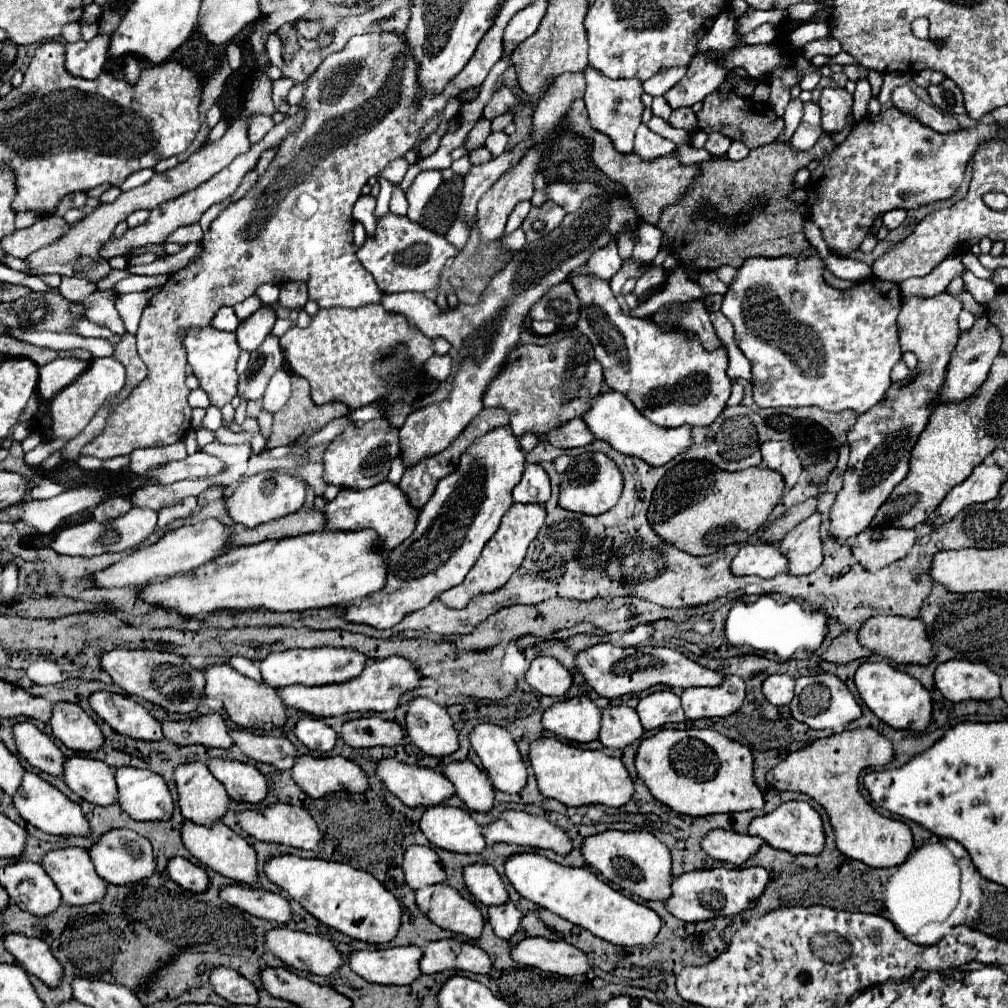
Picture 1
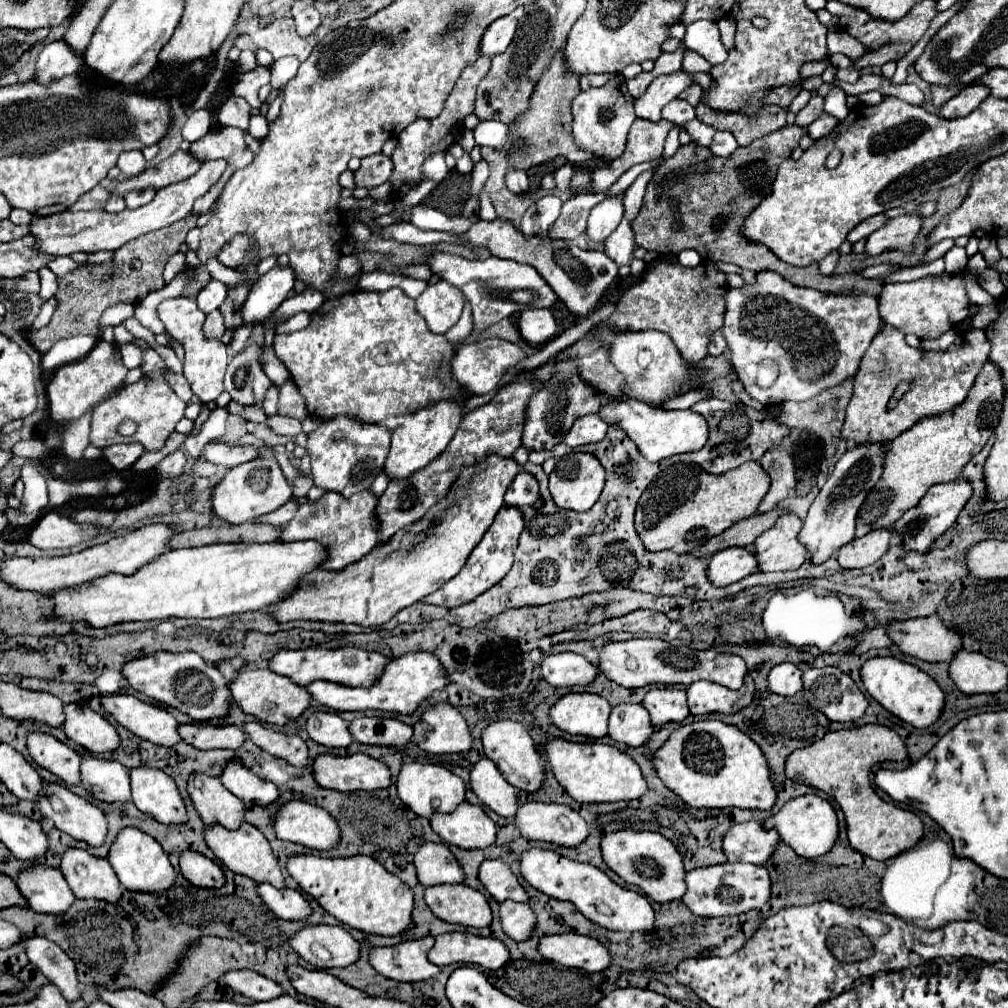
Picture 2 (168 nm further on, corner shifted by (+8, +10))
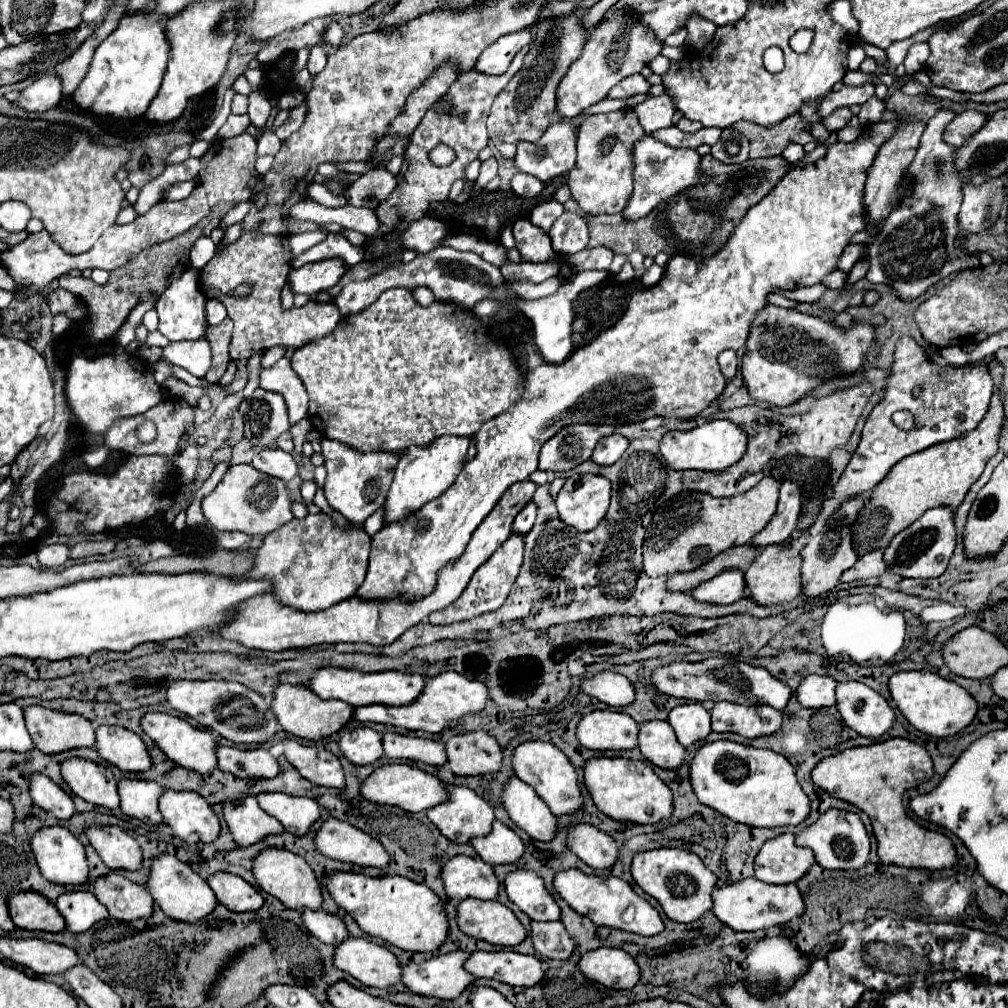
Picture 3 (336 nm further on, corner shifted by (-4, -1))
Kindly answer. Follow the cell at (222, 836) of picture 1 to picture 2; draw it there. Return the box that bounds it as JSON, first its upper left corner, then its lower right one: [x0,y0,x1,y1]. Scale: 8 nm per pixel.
[203,823,285,887]

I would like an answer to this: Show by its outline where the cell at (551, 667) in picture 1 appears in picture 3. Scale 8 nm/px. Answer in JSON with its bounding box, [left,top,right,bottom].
[581,672,635,708]

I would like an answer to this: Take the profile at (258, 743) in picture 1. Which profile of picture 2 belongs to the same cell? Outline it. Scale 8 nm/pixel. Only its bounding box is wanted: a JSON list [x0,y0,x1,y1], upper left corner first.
[241,721,311,767]

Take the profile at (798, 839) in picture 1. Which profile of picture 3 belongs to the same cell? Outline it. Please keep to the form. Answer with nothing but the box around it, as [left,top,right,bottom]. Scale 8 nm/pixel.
[797,810,871,870]

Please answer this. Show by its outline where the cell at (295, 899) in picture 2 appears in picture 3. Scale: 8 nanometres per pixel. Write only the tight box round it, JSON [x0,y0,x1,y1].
[301,910,349,946]

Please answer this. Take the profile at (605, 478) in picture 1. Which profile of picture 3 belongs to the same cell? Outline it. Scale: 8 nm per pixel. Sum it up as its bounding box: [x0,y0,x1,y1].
[555,474,611,532]

